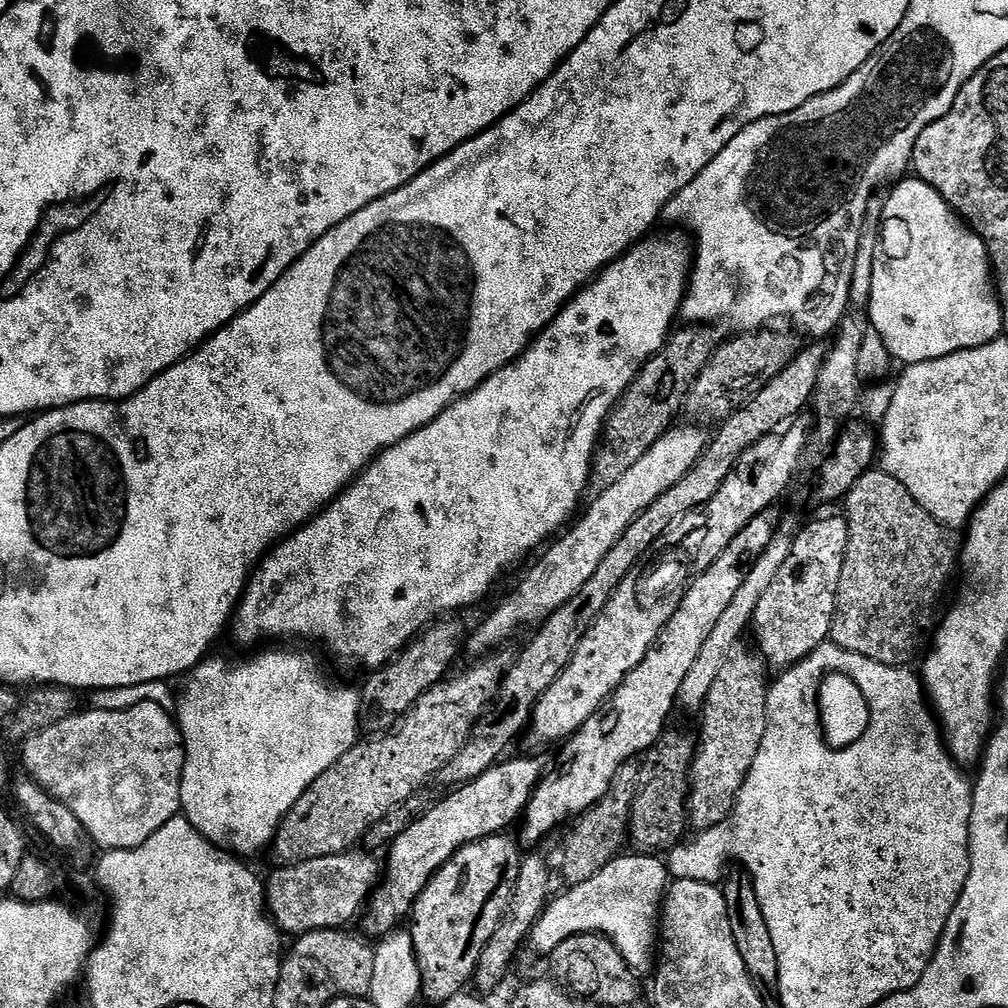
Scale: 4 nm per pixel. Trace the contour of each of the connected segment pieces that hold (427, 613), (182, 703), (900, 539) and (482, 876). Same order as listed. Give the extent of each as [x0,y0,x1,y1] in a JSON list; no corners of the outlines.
[[230,231,694,670],[174,652,361,858],[831,470,961,668],[410,835,521,1006]]

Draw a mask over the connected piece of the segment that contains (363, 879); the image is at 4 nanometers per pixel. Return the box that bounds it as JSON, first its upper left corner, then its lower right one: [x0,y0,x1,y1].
[266,851,382,934]

